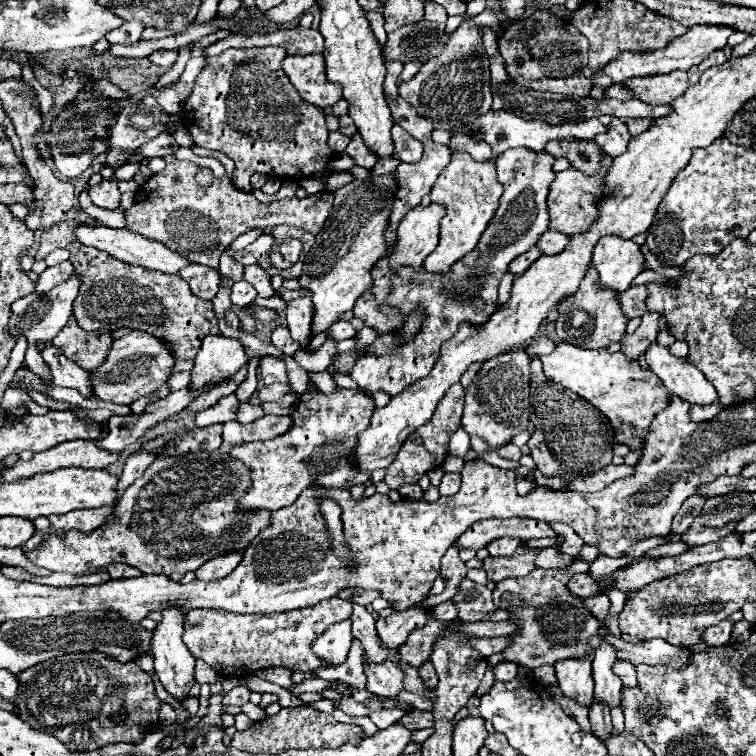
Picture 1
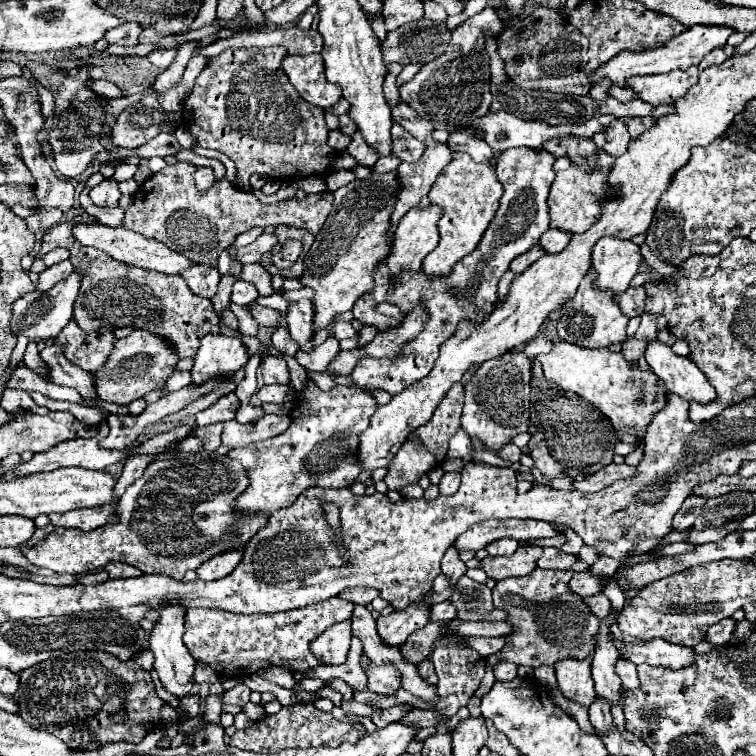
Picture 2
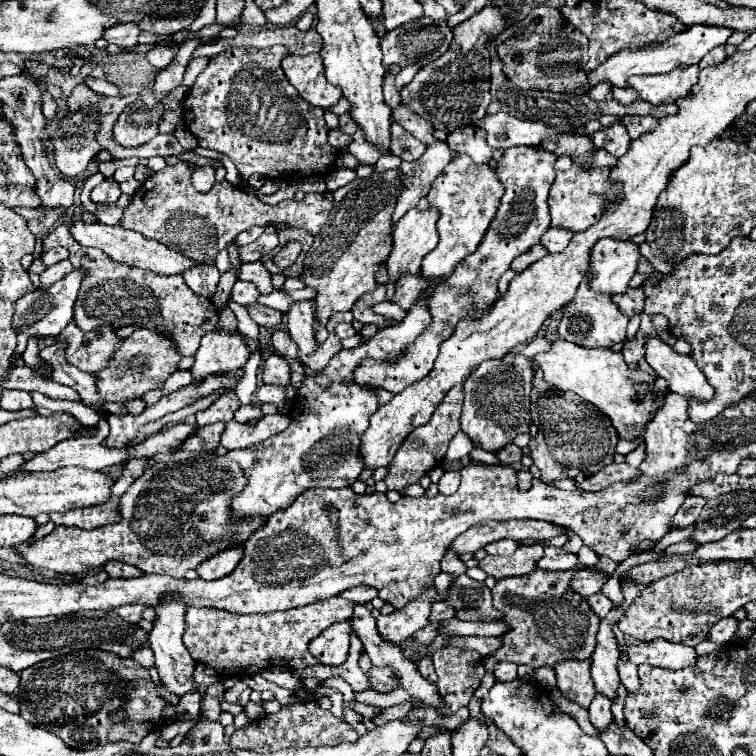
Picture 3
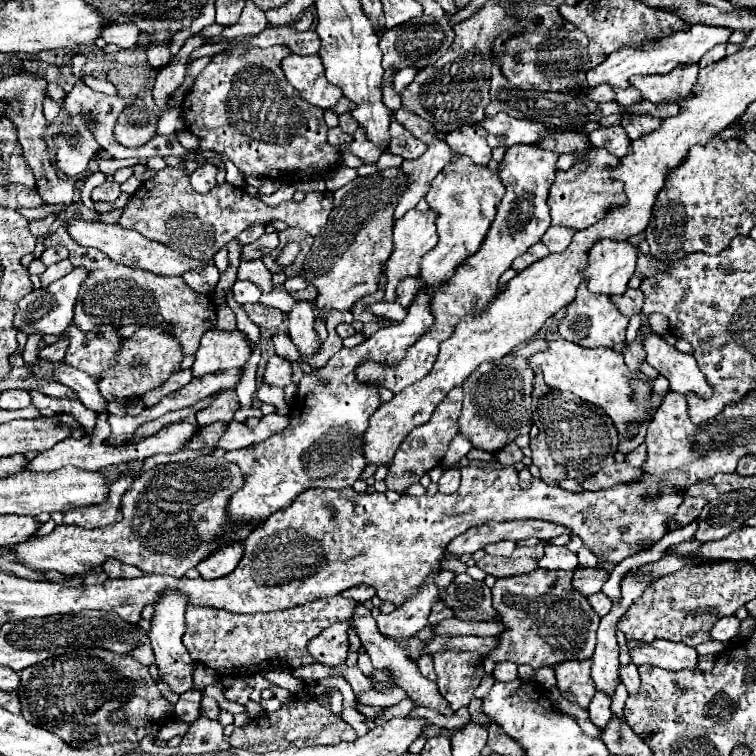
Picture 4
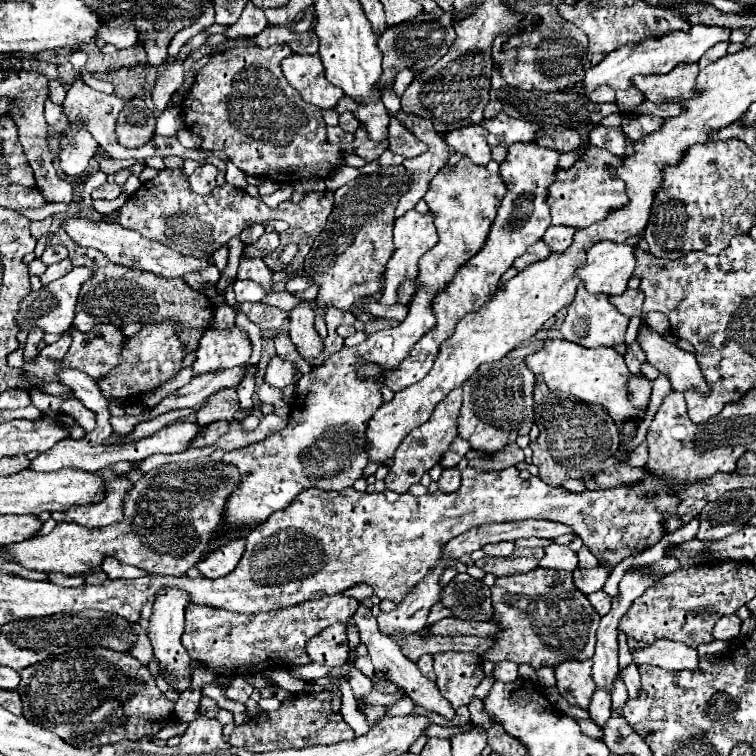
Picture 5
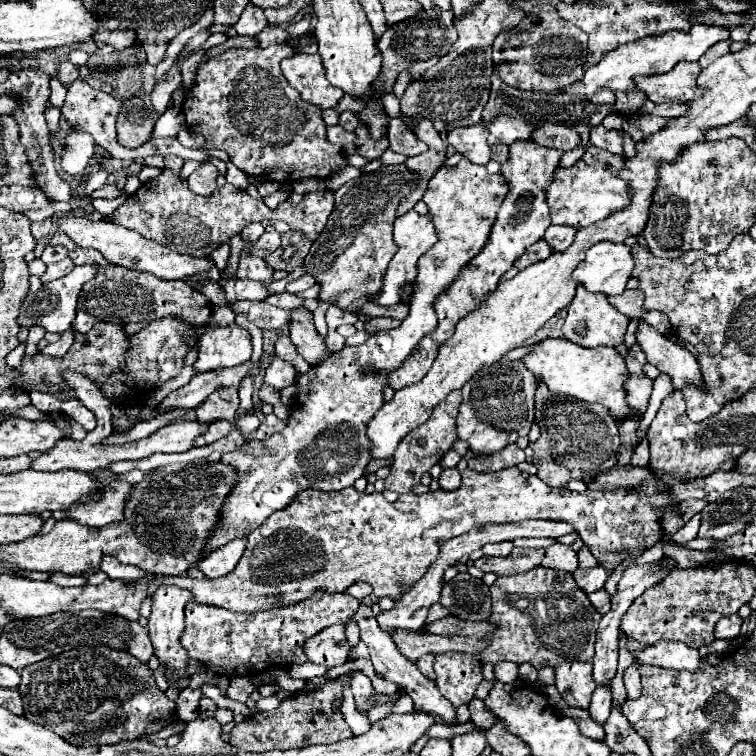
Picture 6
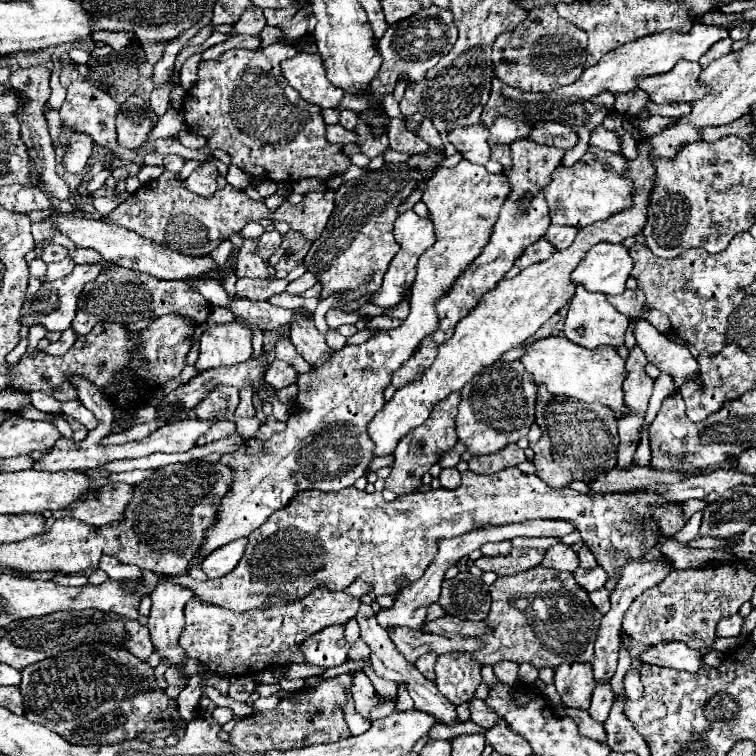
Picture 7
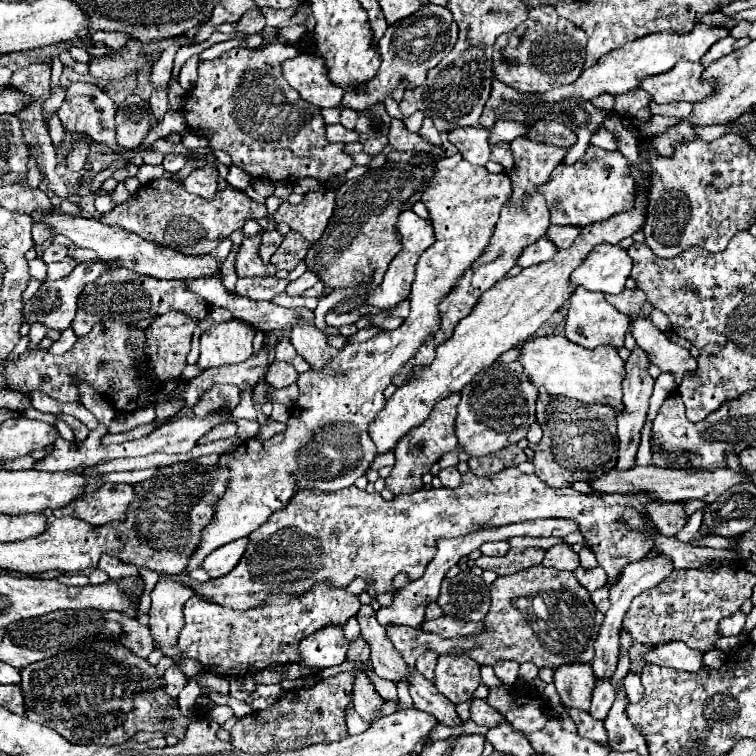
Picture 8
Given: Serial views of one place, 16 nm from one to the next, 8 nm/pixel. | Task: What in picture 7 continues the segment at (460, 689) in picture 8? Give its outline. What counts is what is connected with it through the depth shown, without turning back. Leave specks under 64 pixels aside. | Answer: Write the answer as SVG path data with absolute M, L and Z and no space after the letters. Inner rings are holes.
M448 652L436 660L436 680L438 690L454 704L472 700L474 690L480 686L480 664L464 652Z

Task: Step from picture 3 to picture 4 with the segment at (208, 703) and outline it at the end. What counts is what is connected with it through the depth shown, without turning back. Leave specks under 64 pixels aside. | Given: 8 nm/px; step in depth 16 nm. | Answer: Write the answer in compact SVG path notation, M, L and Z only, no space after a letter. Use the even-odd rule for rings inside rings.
M204 696L204 698L202 698L202 708L200 708L200 710L202 710L202 714L204 714L206 718L212 718L212 720L216 720L216 718L218 718L218 712L220 712L216 700L210 698L210 696Z

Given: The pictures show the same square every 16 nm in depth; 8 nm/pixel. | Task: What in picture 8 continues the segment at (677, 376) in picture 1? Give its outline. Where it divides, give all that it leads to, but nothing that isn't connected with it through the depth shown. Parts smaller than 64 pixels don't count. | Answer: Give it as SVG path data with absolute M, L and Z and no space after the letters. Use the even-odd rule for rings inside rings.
M632 314L630 332L636 338L636 344L648 354L650 362L666 372L674 372L678 384L686 372L696 368L696 360L690 356L690 352L668 340L648 316Z

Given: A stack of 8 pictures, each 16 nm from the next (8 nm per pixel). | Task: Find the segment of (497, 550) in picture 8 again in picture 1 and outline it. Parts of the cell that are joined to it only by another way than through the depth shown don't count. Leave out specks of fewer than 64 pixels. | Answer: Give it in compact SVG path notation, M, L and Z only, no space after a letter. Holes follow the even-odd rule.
M500 538L500 540L494 540L492 544L488 544L486 550L490 552L490 556L512 556L520 544L522 542L516 538Z

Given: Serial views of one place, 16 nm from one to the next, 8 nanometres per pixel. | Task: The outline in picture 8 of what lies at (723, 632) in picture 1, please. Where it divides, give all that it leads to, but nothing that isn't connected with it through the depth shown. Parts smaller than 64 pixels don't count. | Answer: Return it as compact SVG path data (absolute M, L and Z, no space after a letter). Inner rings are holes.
M736 612L728 618L724 618L724 622L720 624L720 634L722 636L732 636L732 634L740 634L742 628L744 628L744 622L746 622L746 614L744 612Z

